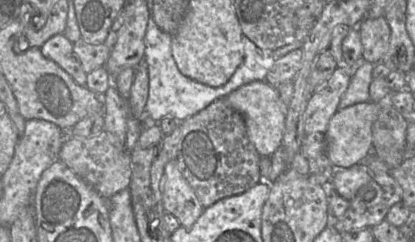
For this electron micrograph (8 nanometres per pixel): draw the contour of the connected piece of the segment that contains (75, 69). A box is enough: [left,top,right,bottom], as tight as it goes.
[39,34,87,86]

